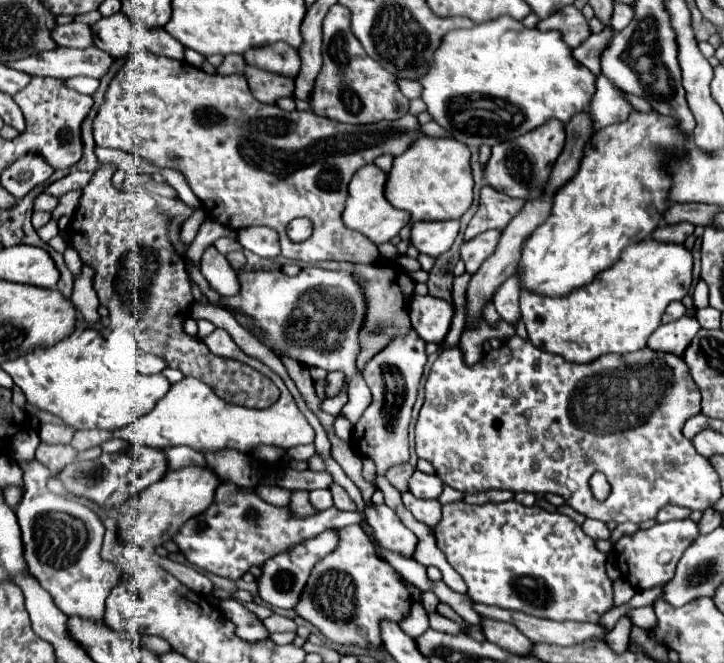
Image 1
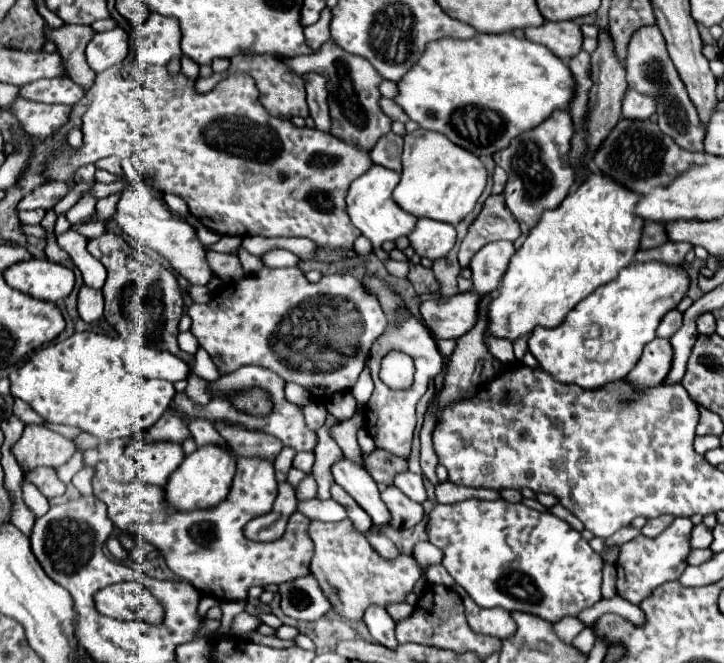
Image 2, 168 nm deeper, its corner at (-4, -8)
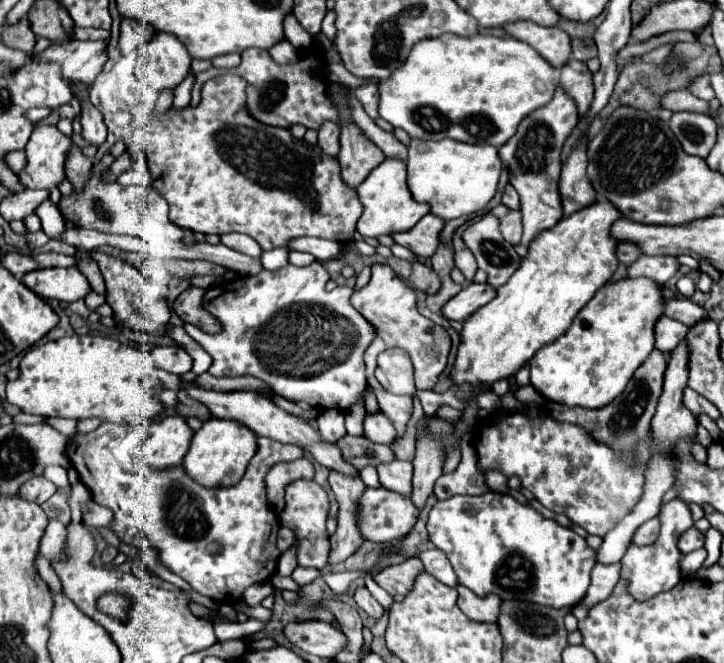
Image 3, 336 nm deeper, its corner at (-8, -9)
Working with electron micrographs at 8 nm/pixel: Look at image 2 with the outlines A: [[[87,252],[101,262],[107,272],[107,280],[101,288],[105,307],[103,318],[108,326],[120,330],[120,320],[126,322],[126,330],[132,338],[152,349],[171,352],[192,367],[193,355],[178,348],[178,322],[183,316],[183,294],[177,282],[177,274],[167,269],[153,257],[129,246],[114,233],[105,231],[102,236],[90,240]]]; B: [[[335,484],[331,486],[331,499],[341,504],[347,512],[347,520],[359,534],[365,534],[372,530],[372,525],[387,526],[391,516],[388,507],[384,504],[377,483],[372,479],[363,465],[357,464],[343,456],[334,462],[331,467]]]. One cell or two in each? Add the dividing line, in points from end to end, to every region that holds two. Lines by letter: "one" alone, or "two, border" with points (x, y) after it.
A: one
B: two, border (335, 484), (337, 483), (365, 511), (373, 524)

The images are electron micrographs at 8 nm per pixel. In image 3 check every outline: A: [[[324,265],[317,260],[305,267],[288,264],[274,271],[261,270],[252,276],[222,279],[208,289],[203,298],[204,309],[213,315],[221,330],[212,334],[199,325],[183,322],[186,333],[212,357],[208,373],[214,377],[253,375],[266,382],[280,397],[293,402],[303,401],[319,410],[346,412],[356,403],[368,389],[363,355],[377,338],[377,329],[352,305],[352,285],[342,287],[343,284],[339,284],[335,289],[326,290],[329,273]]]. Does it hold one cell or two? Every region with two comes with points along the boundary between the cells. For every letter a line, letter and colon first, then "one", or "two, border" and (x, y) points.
A: one

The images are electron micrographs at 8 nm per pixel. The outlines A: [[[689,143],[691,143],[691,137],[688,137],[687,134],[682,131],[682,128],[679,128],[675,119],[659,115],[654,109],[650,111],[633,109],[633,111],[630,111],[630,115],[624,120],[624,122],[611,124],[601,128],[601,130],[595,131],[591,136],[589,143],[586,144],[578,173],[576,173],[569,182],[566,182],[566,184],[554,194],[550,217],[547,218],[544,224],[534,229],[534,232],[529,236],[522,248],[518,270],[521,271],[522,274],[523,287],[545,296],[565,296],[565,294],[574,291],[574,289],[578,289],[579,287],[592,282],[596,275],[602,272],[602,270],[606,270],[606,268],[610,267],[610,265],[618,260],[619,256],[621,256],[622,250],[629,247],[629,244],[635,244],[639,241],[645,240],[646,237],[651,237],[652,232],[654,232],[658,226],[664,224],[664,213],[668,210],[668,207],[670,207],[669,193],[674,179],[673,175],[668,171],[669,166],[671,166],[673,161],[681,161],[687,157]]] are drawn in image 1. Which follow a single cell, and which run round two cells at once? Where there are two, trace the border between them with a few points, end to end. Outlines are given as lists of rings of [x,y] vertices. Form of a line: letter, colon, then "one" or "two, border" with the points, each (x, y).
A: one

